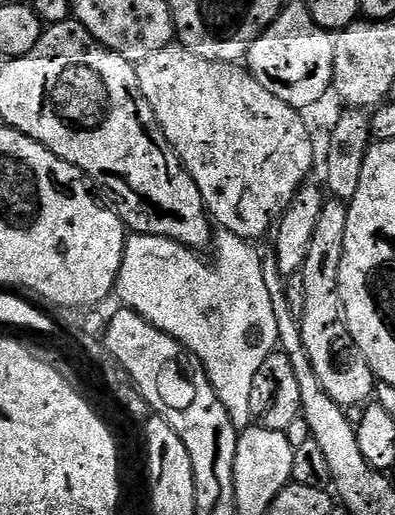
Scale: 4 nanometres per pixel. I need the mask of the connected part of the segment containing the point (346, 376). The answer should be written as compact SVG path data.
M329 198L325 202L314 237L310 237L310 253L306 253L304 262L302 278L306 281L306 305L300 318L300 332L306 353L310 353L310 365L314 365L318 381L322 381L322 389L326 389L332 400L343 408L367 404L373 398L378 382L372 367L348 332L348 322L344 319L338 273L346 241L347 216L348 203L345 200Z

